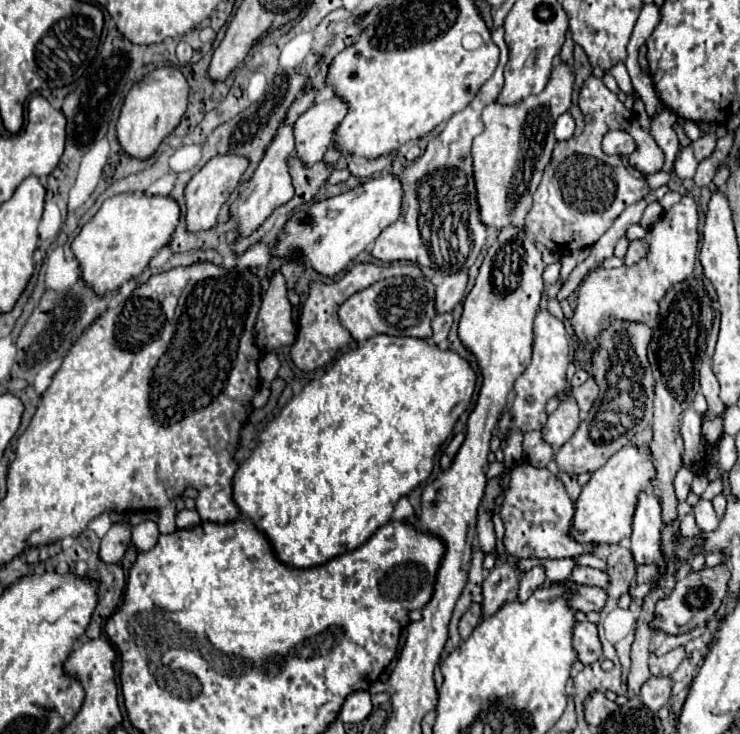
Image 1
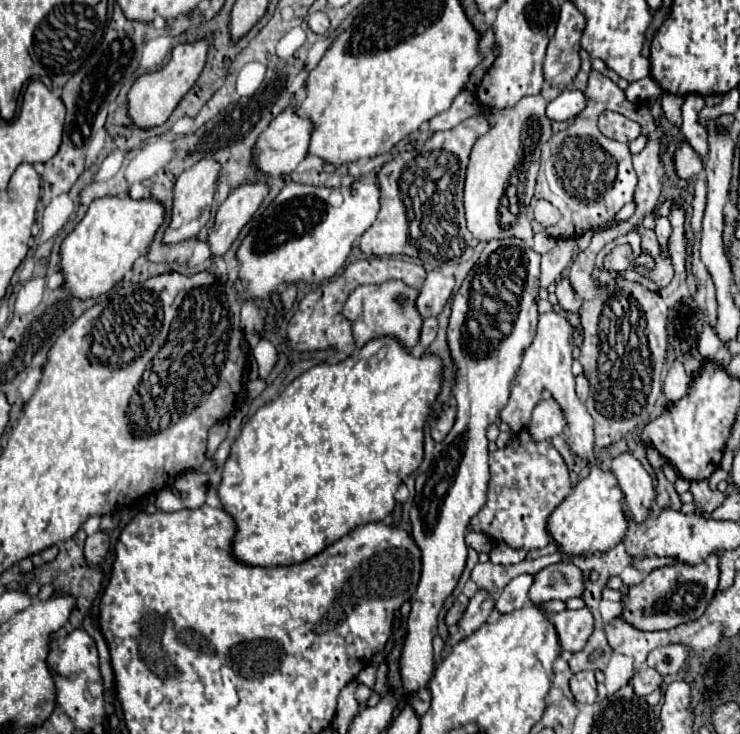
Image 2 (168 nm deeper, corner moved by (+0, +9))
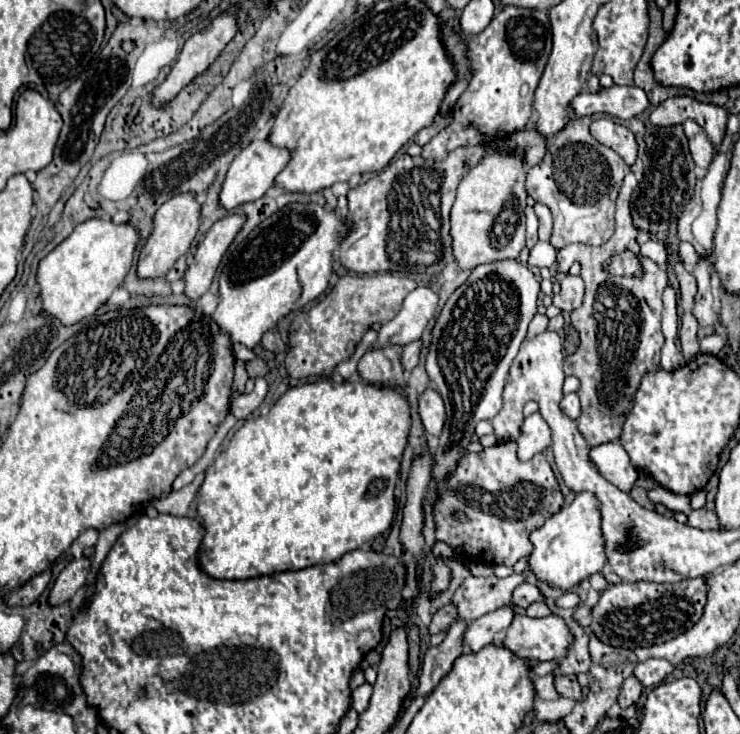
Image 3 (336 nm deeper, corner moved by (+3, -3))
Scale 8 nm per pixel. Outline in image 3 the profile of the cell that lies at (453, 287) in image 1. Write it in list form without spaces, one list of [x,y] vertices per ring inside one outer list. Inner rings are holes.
[[[429,286],[415,288],[403,302],[399,314],[383,324],[379,330],[379,338],[375,340],[373,348],[383,348],[389,344],[405,346],[413,340],[419,340],[427,322],[433,318],[437,310],[437,294]]]

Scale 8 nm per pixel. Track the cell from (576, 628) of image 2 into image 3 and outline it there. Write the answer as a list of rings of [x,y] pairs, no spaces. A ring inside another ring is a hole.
[[[517,614],[507,628],[503,646],[525,660],[561,660],[571,644],[569,630],[559,616],[529,618]]]

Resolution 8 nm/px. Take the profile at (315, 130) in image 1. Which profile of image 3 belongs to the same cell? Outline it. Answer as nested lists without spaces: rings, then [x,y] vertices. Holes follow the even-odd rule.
[[[267,140],[251,142],[231,162],[231,166],[229,166],[227,174],[225,174],[225,182],[221,186],[221,192],[219,192],[219,206],[225,208],[225,210],[233,210],[233,208],[237,208],[241,204],[255,202],[257,198],[261,198],[273,186],[275,176],[285,168],[287,162],[289,162],[289,152],[285,148],[275,148]]]

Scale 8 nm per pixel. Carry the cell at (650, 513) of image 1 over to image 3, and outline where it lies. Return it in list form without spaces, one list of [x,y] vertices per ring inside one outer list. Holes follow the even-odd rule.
[[[605,442],[589,448],[589,460],[619,490],[629,492],[637,480],[637,470],[629,462],[629,454],[619,442]]]

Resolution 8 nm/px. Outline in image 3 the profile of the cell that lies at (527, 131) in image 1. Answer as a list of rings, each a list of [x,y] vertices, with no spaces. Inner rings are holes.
[[[487,154],[457,188],[457,200],[451,208],[451,248],[459,270],[471,270],[479,264],[517,258],[525,248],[525,168],[517,154]]]

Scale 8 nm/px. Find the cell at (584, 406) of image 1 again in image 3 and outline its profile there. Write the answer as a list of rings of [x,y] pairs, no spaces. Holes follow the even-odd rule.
[[[567,394],[567,396],[563,396],[563,400],[561,400],[561,410],[563,410],[571,420],[577,420],[577,416],[581,414],[579,396],[577,396],[577,394]]]

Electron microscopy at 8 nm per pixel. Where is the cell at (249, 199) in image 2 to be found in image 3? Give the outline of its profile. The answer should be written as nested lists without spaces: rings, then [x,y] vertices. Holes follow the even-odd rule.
[[[229,214],[229,216],[221,218],[219,222],[215,222],[211,226],[211,230],[205,234],[203,242],[197,246],[193,264],[189,264],[183,274],[185,296],[191,302],[199,300],[209,290],[213,276],[217,272],[217,266],[219,266],[223,254],[227,252],[229,244],[241,230],[243,222],[245,222],[245,218],[237,216],[237,214]]]

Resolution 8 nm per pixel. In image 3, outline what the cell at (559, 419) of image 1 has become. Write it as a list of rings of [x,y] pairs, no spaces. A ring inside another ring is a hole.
[[[535,412],[527,416],[521,426],[521,434],[517,438],[517,458],[523,462],[531,460],[547,446],[551,446],[551,430],[547,422],[541,418],[541,414]]]

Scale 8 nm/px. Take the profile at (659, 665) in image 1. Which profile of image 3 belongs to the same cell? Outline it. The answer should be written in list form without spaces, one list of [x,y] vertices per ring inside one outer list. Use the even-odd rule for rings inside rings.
[[[651,658],[651,660],[645,660],[645,662],[637,664],[633,676],[635,676],[645,688],[653,688],[653,686],[661,684],[671,672],[673,672],[673,666],[671,666],[667,660]]]

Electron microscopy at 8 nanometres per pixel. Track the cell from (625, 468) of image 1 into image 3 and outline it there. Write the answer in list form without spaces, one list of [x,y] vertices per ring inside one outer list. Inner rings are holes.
[[[591,492],[577,494],[569,506],[563,506],[541,528],[531,532],[529,540],[533,544],[533,552],[527,558],[529,568],[533,570],[537,580],[547,582],[551,588],[571,590],[581,580],[599,572],[607,562],[603,550],[605,542],[601,536],[599,500]]]

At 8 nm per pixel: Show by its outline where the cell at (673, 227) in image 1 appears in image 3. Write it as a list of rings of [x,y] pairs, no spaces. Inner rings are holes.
[[[563,276],[561,290],[553,296],[553,304],[563,312],[571,312],[581,306],[581,276]]]

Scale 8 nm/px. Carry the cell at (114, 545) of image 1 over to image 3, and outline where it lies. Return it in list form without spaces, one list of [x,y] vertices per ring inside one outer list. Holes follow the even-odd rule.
[[[87,558],[69,562],[65,566],[65,570],[57,576],[57,580],[49,592],[47,604],[57,606],[57,604],[65,604],[67,600],[71,600],[75,596],[75,592],[87,584],[89,568],[91,568],[91,562]]]

